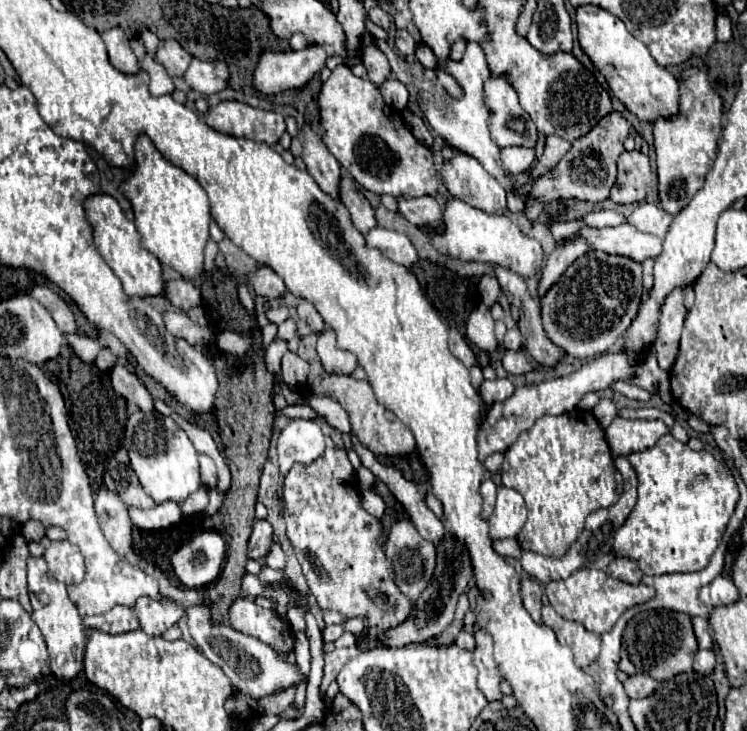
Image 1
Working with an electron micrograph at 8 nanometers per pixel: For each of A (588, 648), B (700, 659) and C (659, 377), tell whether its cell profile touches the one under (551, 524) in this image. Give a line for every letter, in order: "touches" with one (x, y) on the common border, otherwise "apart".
A: apart
B: apart
C: touches (536, 421)

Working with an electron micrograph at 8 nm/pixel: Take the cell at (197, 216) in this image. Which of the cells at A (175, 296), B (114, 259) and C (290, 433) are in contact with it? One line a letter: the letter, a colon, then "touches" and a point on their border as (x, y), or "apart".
A: touches (191, 282)
B: touches (143, 246)
C: apart

